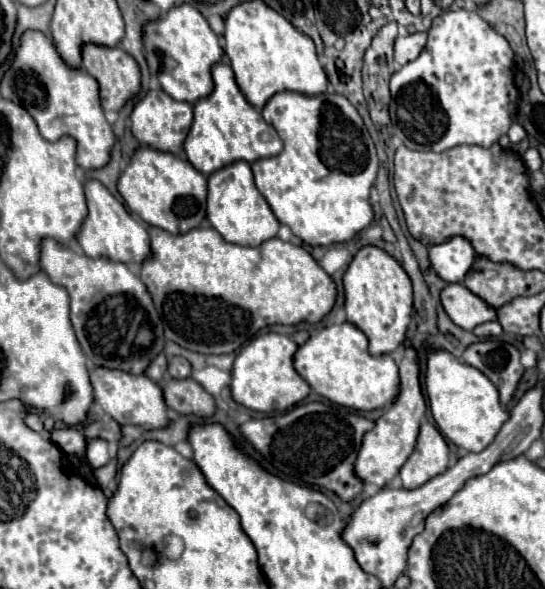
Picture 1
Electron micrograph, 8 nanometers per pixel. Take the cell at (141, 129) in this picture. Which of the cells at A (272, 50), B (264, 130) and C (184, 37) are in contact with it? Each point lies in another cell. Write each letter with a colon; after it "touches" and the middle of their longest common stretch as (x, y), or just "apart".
A: apart
B: touches (189, 130)
C: touches (172, 97)

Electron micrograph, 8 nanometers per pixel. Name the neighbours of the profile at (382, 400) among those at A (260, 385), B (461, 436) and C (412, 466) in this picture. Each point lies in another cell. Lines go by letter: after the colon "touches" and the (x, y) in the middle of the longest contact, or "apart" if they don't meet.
A: touches (298, 371)
B: apart
C: apart

